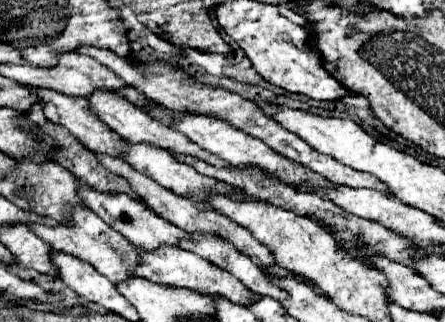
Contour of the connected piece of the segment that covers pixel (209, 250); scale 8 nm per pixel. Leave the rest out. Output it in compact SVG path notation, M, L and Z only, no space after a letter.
M190 234L190 236L192 236L190 240L180 240L182 250L194 252L202 256L204 260L212 262L214 266L228 270L232 276L236 276L242 284L246 284L252 292L260 296L270 296L280 302L288 298L288 294L282 288L274 286L260 272L260 268L256 268L252 260L248 260L248 256L244 256L242 252L236 252L236 248L228 244L228 240L220 240L218 236L202 236L202 234Z

